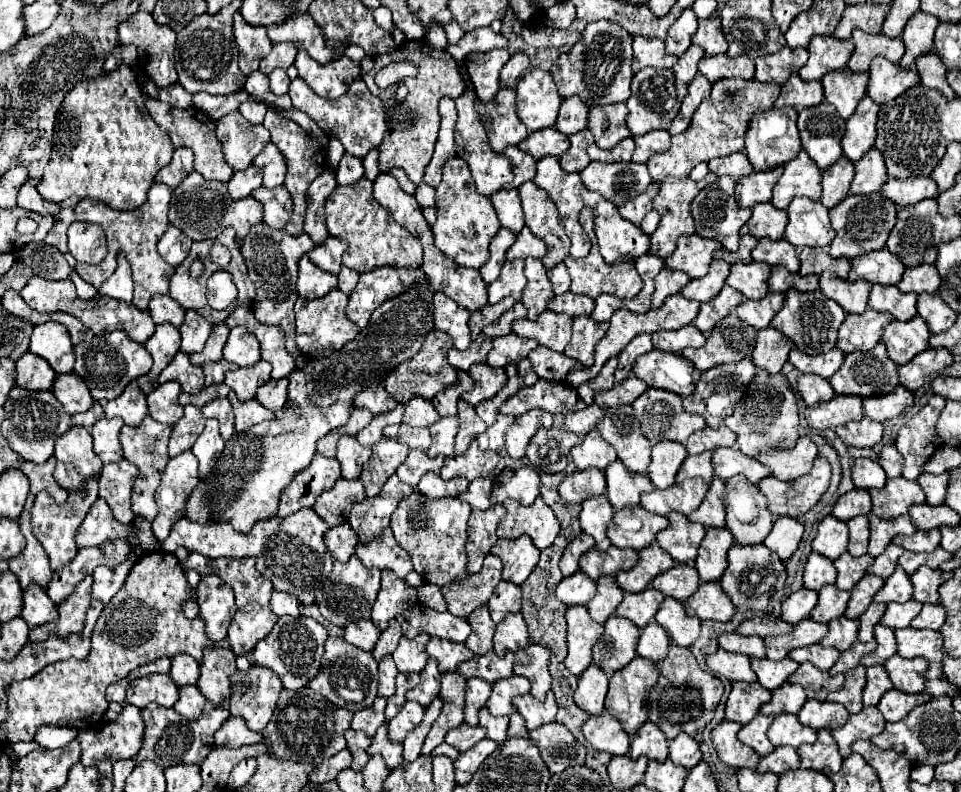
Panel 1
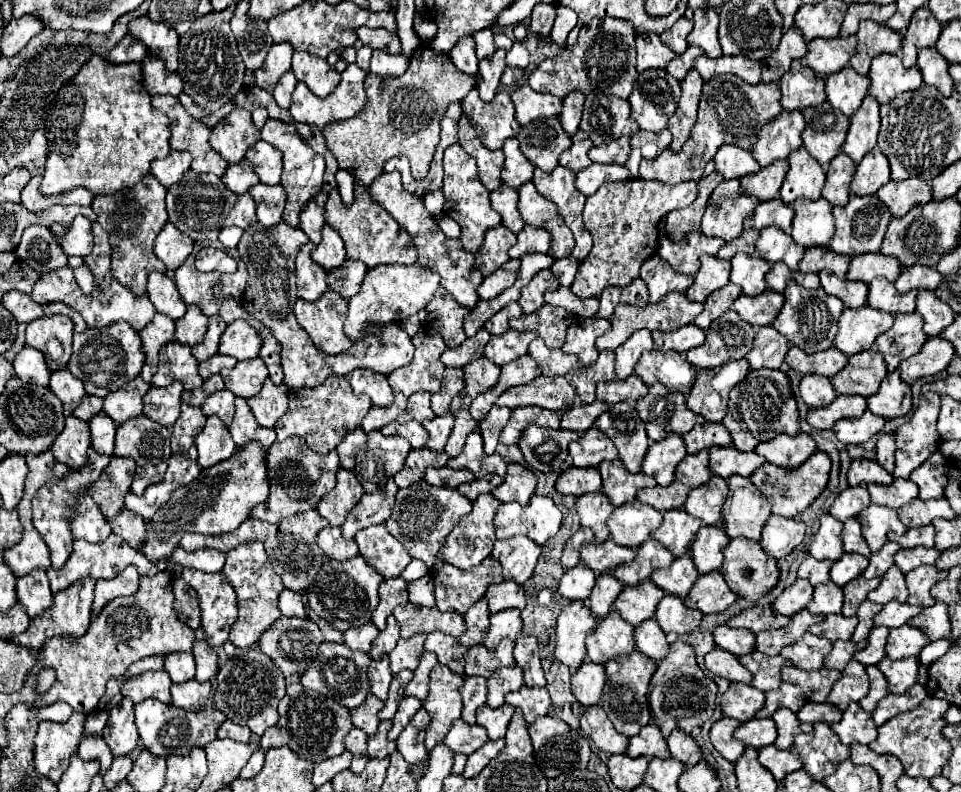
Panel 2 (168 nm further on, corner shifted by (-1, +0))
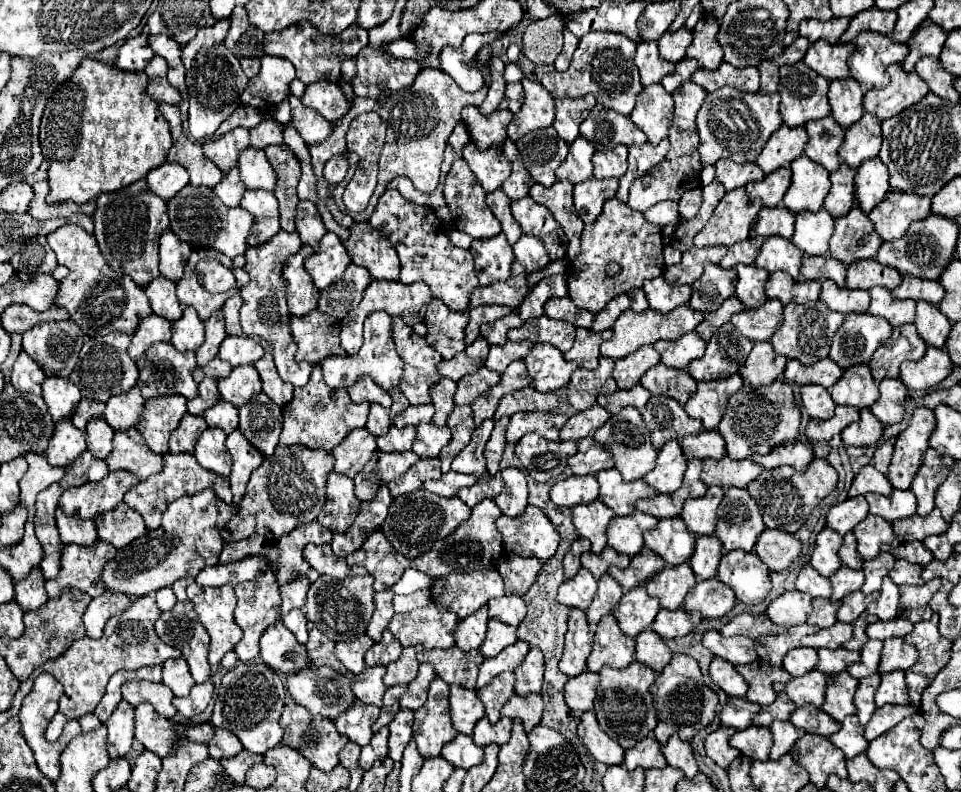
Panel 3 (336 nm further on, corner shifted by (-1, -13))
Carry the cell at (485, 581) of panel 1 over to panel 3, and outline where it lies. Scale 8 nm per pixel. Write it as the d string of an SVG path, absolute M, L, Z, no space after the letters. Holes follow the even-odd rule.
M495 568L475 570L471 574L449 574L433 580L433 602L455 612L461 620L477 612L487 600L503 596L503 578Z

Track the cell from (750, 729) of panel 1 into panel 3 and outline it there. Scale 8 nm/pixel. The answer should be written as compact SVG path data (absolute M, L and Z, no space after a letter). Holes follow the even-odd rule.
M749 726L747 730L735 732L733 738L729 740L729 744L737 750L741 750L743 756L751 758L751 760L761 760L765 762L769 758L769 750L771 750L771 732L769 728L759 728L759 726Z

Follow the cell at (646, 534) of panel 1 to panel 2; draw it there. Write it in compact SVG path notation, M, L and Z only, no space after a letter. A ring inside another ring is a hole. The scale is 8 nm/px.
M635 499L615 507L607 525L611 539L615 539L619 545L637 549L661 525L661 513L651 505L643 505Z

